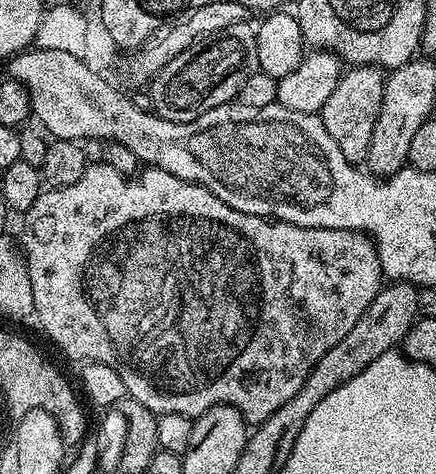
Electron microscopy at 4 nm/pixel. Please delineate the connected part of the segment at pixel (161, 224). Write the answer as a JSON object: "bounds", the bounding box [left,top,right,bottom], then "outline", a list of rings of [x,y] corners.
{"bounds":[20,161,384,424],"outline":[[[109,161],[91,162],[80,181],[67,187],[43,190],[32,209],[25,211],[23,219],[26,220],[22,223],[20,247],[26,256],[28,277],[32,281],[33,318],[38,319],[43,333],[68,358],[111,367],[120,381],[124,381],[126,395],[157,416],[180,413],[197,417],[217,403],[223,403],[235,407],[247,424],[264,422],[280,409],[280,405],[292,401],[292,397],[300,393],[316,361],[320,361],[332,345],[344,341],[344,336],[356,321],[360,321],[364,309],[372,305],[376,293],[384,286],[380,257],[369,235],[363,235],[361,231],[304,228],[295,223],[280,223],[252,213],[240,213],[232,209],[232,205],[224,205],[220,197],[208,193],[208,189],[199,183],[189,183],[159,167],[146,167],[131,177],[121,175]]]}

